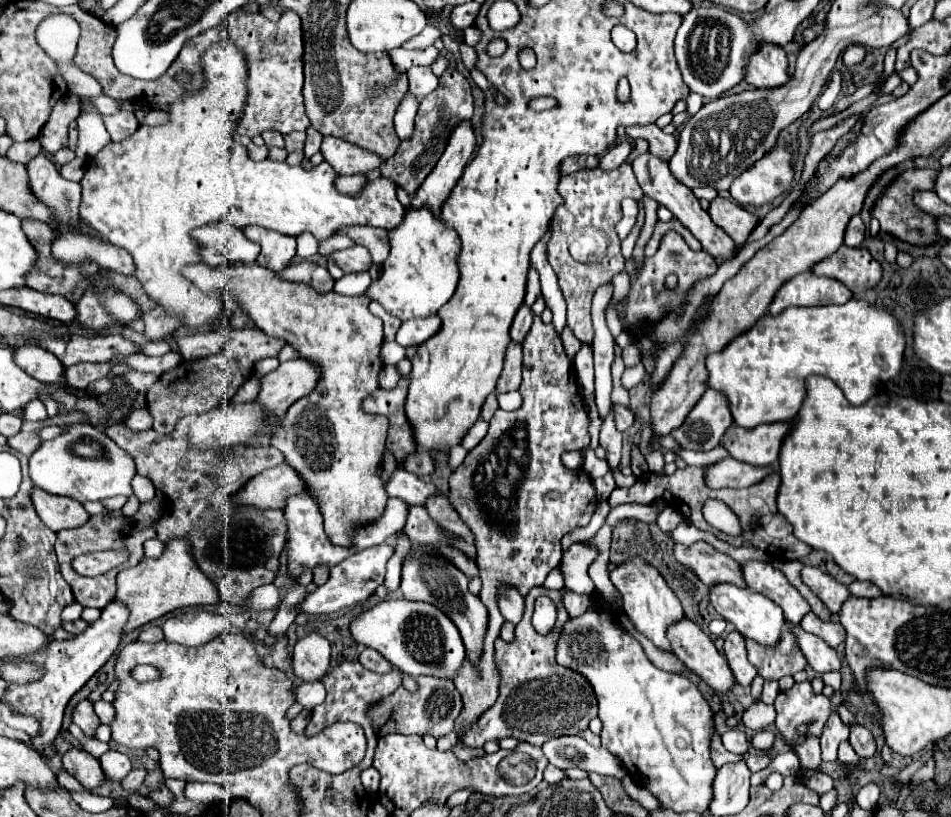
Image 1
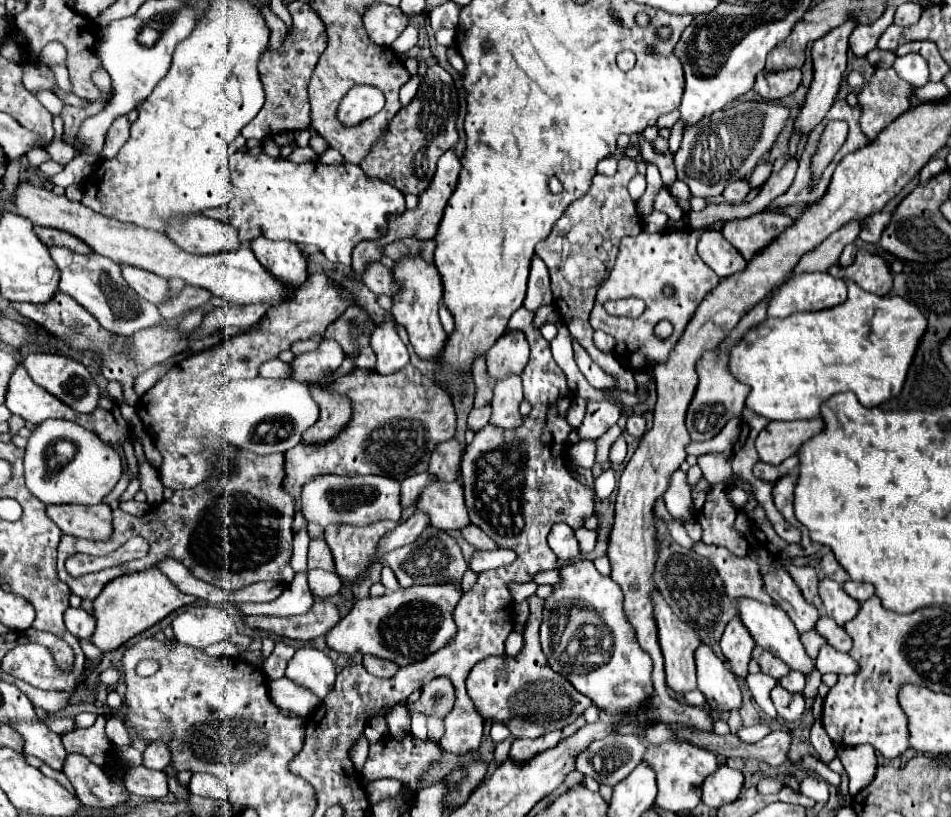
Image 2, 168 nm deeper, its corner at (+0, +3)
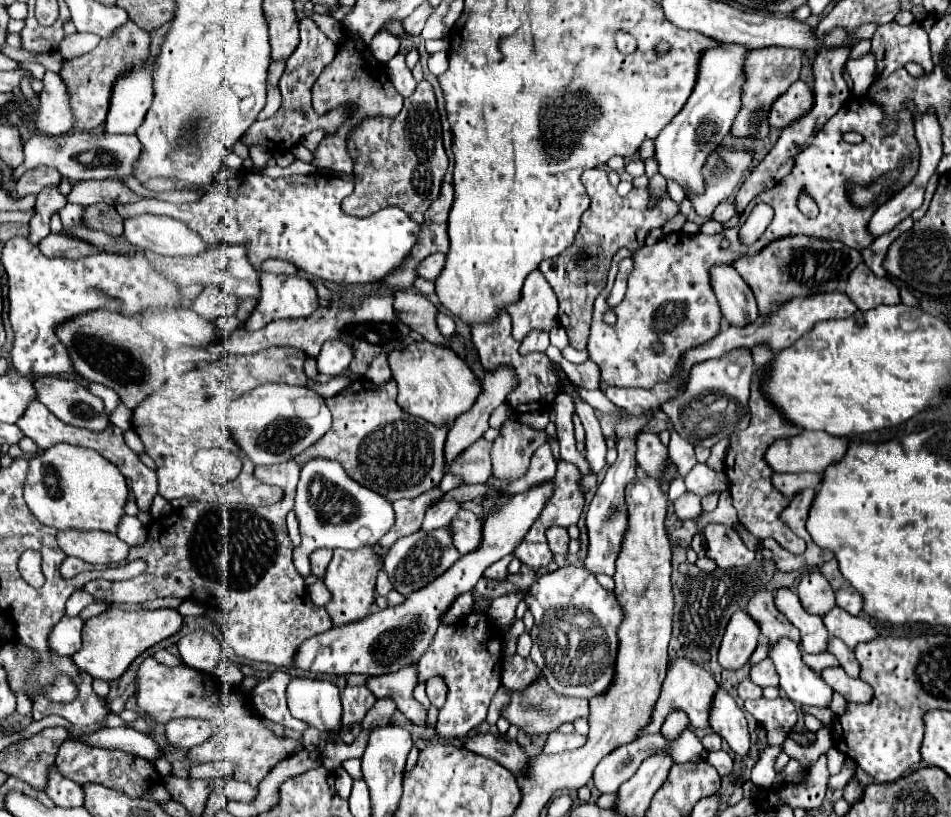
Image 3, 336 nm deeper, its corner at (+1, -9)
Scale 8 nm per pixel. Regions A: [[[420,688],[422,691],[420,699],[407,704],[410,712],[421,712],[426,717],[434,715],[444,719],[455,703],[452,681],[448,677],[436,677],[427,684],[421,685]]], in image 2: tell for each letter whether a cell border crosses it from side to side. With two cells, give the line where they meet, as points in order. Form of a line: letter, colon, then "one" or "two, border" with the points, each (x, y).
A: one

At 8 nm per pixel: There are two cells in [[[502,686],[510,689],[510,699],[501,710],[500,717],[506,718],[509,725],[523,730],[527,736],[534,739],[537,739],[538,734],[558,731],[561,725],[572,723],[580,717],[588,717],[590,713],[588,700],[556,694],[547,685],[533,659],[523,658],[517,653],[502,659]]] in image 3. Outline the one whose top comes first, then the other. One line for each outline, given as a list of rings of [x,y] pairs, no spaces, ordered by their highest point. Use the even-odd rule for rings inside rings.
[[[512,654],[502,659],[502,686],[507,689],[525,689],[541,677],[538,666],[530,657]]]
[[[544,676],[538,677],[536,682],[525,689],[510,689],[508,704],[500,712],[500,717],[506,718],[509,725],[523,730],[527,736],[537,739],[538,734],[549,734],[558,731],[565,723],[572,723],[580,717],[588,717],[590,707],[588,700],[578,697],[565,697],[556,694],[547,685]]]

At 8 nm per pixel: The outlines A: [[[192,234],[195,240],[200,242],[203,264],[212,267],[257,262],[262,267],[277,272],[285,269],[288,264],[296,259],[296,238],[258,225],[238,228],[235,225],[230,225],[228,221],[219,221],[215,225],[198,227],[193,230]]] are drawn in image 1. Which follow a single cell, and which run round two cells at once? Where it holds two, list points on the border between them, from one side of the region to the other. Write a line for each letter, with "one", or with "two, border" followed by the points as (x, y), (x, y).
A: two, border (241, 228), (241, 231), (260, 247), (256, 258), (257, 261)

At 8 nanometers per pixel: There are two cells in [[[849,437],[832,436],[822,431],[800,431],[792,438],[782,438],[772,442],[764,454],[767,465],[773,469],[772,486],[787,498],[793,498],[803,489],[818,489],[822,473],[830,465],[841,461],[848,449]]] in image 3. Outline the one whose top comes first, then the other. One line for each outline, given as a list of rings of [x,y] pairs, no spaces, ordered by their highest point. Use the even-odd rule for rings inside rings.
[[[800,431],[792,438],[772,442],[764,454],[767,465],[773,473],[814,472],[822,474],[830,465],[841,461],[848,449],[849,437],[832,436],[822,431]]]
[[[814,472],[801,473],[774,473],[771,476],[772,486],[787,498],[793,498],[803,489],[818,489],[822,474]]]

